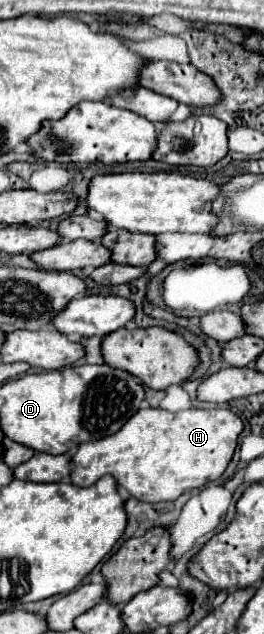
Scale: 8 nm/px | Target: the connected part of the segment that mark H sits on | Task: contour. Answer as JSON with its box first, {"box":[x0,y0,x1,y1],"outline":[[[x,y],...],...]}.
{"box":[72,408,242,502],"outline":[[[146,408],[138,410],[122,430],[118,430],[112,436],[106,436],[98,442],[84,442],[78,446],[78,452],[72,454],[72,484],[74,486],[92,486],[98,478],[104,474],[110,474],[118,486],[126,488],[130,496],[138,498],[140,502],[168,502],[176,500],[180,494],[202,488],[204,484],[216,480],[226,470],[228,462],[232,460],[232,454],[238,444],[238,436],[242,432],[242,420],[232,410],[178,410],[168,412],[160,408]]]}

